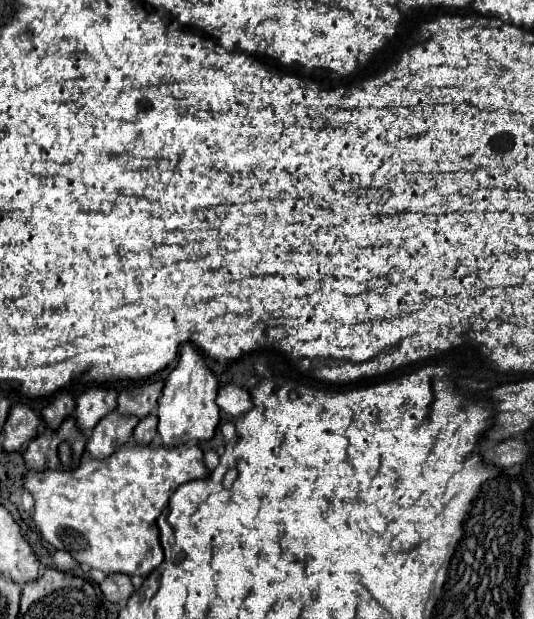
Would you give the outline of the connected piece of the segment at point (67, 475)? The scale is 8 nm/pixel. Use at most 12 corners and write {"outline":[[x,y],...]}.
{"outline":[[130,438],[26,470],[34,524],[104,574],[150,574],[156,518],[208,476],[192,444]]}

